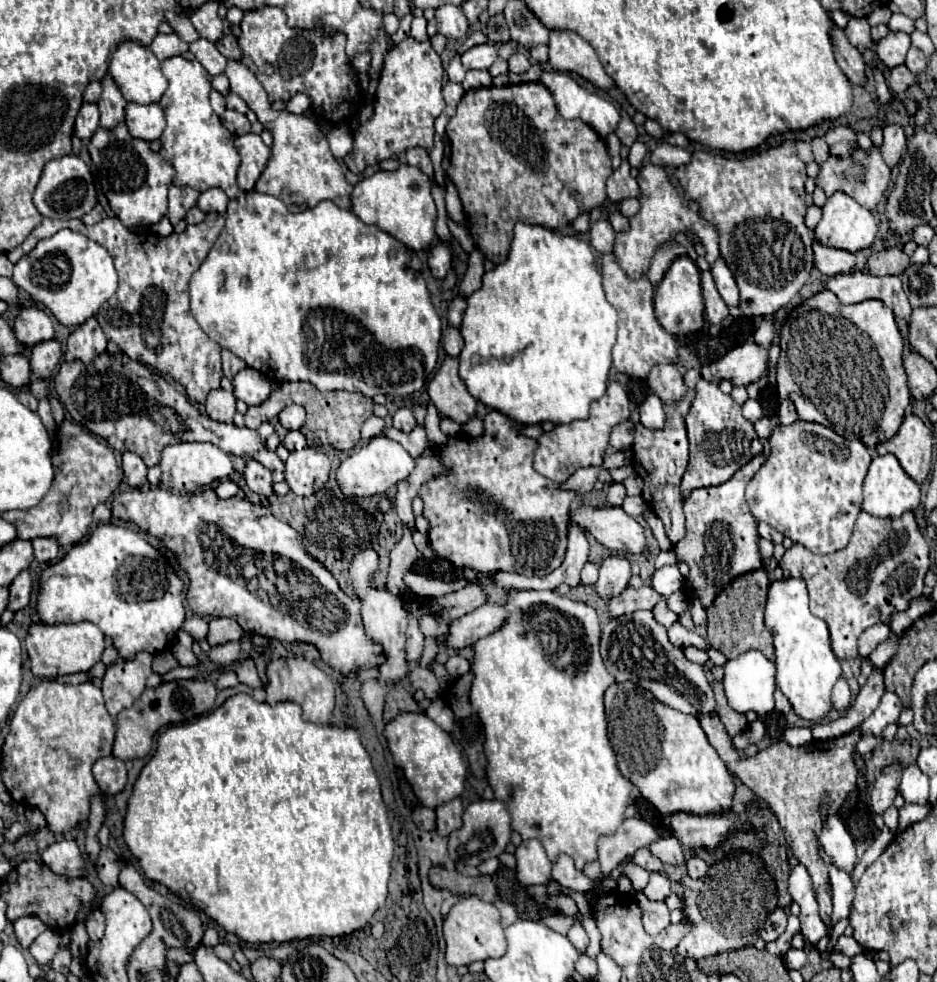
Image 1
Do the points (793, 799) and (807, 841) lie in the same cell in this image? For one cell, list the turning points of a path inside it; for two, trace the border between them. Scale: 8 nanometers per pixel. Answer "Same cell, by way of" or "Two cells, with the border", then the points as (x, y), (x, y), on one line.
Same cell, by way of (794, 823)

